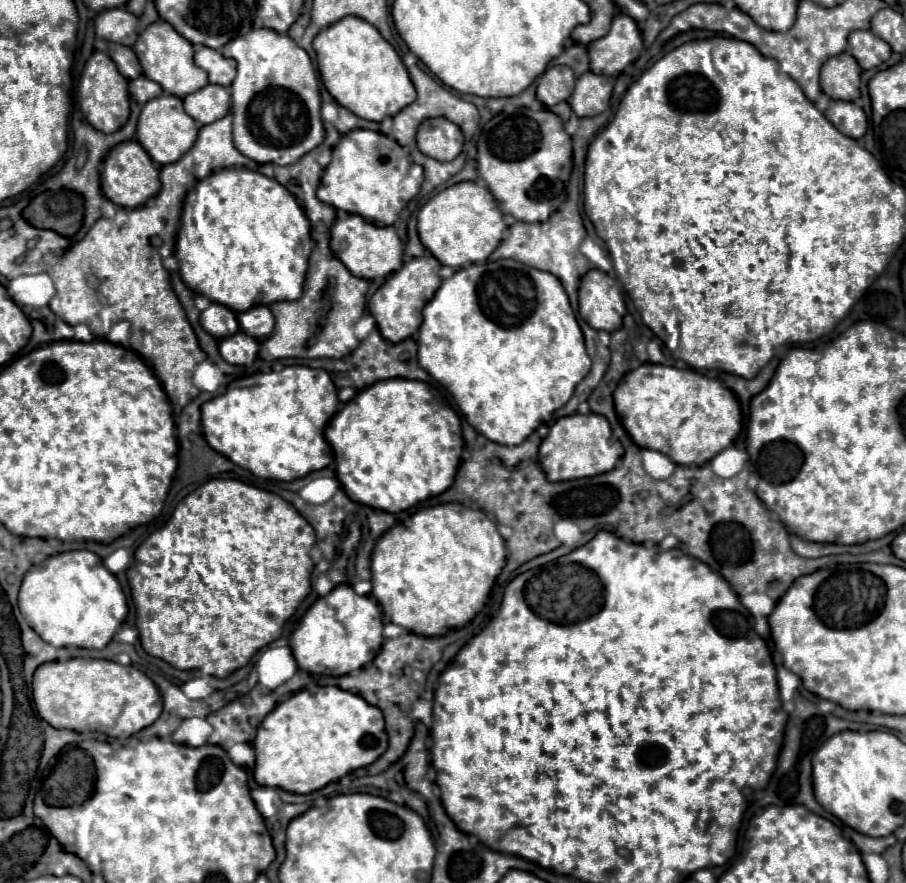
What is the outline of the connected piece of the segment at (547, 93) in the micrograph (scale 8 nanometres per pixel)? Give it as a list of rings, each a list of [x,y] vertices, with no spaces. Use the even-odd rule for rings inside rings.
[[[551,66],[537,82],[537,98],[547,108],[567,100],[573,94],[575,74],[569,66]]]

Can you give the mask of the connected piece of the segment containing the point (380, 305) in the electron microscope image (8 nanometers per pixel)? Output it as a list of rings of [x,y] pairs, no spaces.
[[[421,256],[405,262],[401,270],[387,276],[385,284],[369,298],[369,312],[377,322],[379,332],[389,342],[401,342],[411,338],[421,326],[421,310],[433,298],[437,288],[441,286],[441,262],[435,256]]]

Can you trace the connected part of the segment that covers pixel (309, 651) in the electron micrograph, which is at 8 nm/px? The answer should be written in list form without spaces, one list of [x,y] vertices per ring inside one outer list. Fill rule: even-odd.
[[[339,584],[327,596],[319,598],[299,622],[301,622],[299,628],[289,638],[289,648],[293,650],[293,656],[297,658],[297,666],[309,674],[345,676],[369,664],[377,656],[383,644],[383,620],[381,620],[379,604],[369,596],[355,594],[355,590],[349,584]]]

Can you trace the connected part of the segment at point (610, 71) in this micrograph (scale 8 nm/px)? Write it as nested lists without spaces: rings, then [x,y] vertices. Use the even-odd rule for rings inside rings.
[[[617,14],[613,18],[607,36],[587,46],[591,58],[591,72],[603,76],[615,76],[627,64],[639,58],[641,48],[643,48],[643,40],[637,22],[625,14]]]

